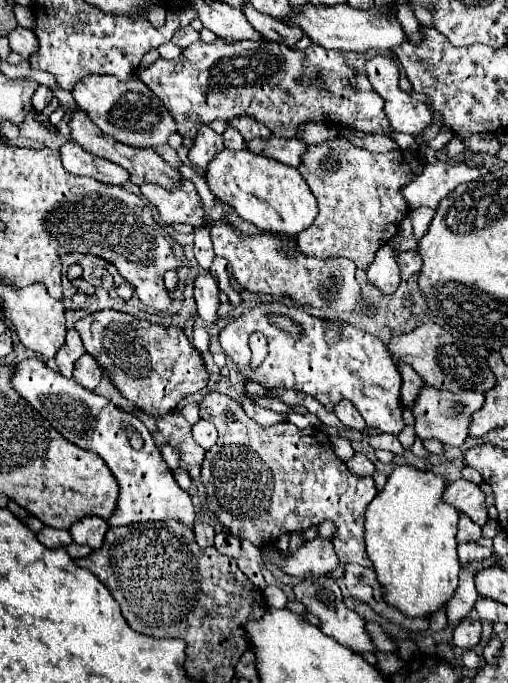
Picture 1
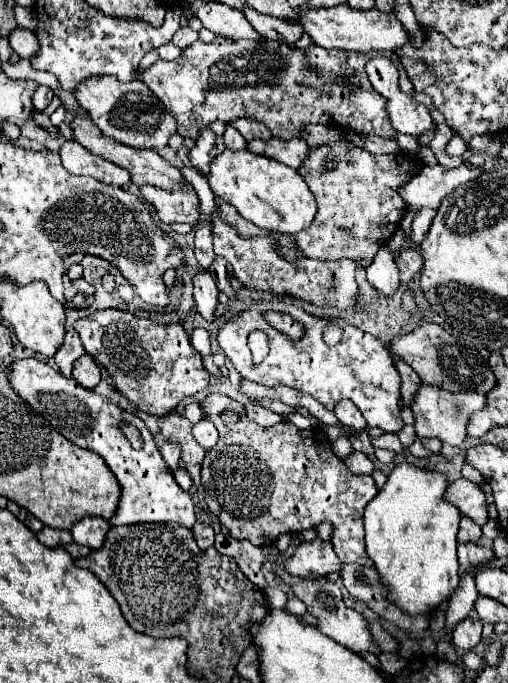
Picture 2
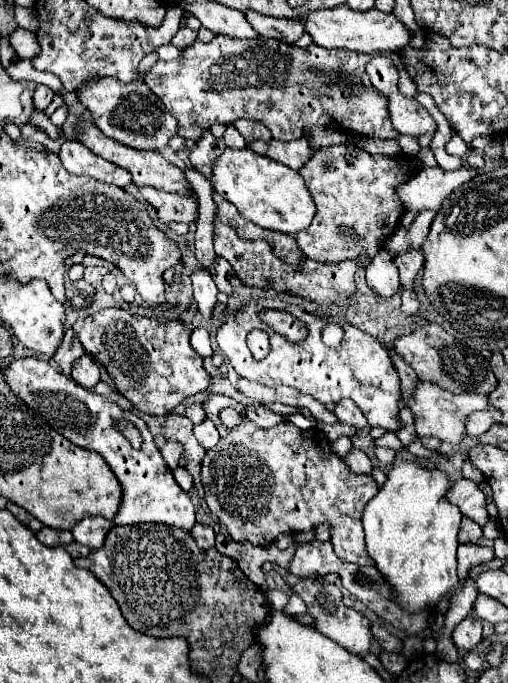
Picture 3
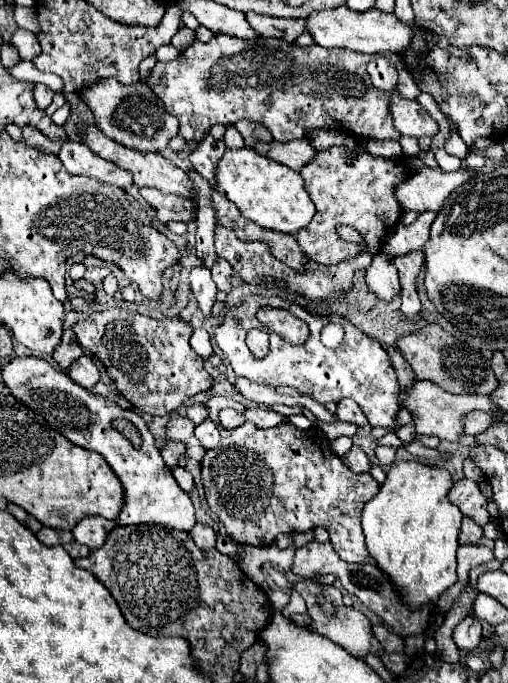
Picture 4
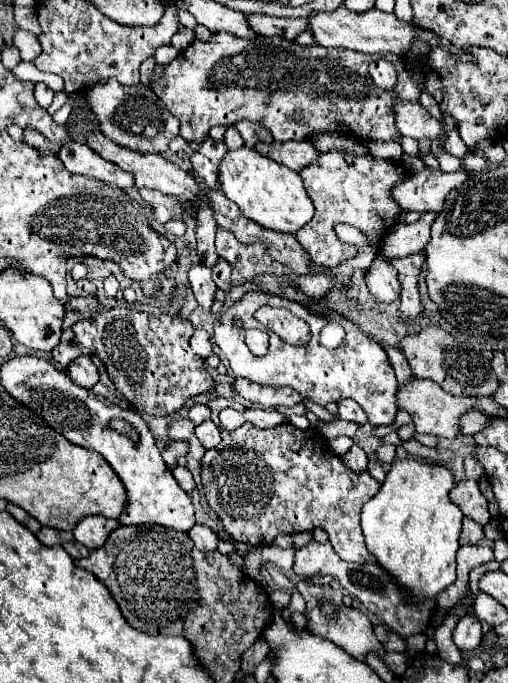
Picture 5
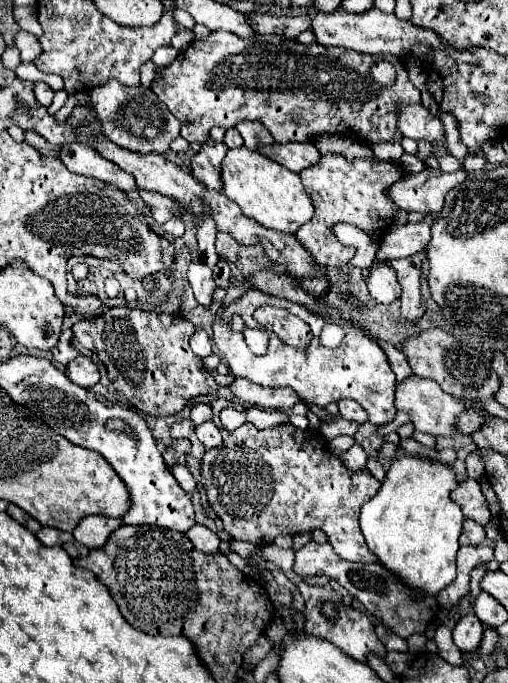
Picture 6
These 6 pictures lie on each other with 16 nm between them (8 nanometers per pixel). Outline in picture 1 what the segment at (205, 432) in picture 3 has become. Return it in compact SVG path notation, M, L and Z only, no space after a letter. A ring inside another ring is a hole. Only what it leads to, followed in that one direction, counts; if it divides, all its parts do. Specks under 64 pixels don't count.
M200 420L198 424L192 426L192 436L194 436L194 440L196 440L204 450L210 450L210 448L216 444L218 432L216 432L216 428L214 428L212 422Z

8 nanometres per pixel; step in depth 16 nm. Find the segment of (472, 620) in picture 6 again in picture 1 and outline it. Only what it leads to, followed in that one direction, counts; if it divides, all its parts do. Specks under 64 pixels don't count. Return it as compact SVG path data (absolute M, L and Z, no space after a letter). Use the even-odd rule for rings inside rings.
M464 618L464 620L454 628L452 644L454 644L456 648L470 650L470 648L474 648L474 646L480 642L480 632L482 632L480 620Z

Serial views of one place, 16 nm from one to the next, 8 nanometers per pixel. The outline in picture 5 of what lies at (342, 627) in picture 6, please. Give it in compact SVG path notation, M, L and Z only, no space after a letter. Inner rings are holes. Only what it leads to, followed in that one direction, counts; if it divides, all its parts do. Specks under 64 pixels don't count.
M314 586L314 590L300 590L300 594L306 600L306 630L310 634L322 636L330 642L334 642L336 646L340 646L346 654L354 656L356 660L366 660L368 652L378 654L380 658L384 656L384 646L380 644L380 640L374 634L374 626L368 620L368 616L356 608L346 608L342 604L342 596L332 590L332 586Z

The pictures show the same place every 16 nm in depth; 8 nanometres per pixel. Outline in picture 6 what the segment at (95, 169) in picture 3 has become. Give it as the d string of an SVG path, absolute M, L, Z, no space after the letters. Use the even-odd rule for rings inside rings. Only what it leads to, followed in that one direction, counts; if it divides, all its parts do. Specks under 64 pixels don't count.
M78 142L66 144L60 150L60 158L68 170L88 176L88 178L96 178L104 184L112 184L112 186L120 188L122 192L130 192L130 190L138 188L134 176L124 172L118 164L102 158L102 154L96 152L94 148L90 148L88 144L78 144Z

